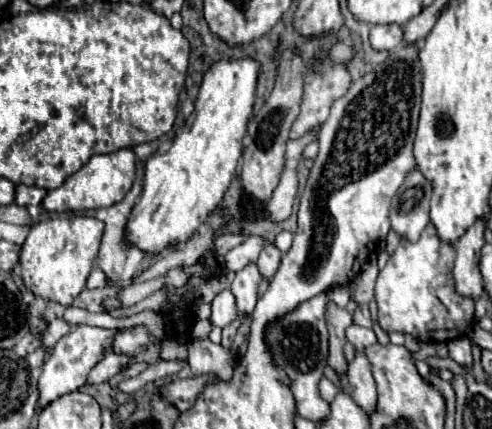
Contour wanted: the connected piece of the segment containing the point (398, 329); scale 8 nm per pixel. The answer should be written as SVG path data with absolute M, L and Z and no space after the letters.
M428 225L416 243L400 239L398 249L388 259L376 279L378 323L388 333L410 333L418 341L446 341L468 335L474 323L475 302L459 295L452 278L454 247L444 245L434 225Z

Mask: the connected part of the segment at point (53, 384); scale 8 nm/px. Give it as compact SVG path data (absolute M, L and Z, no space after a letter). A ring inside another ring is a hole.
M78 325L74 331L70 331L66 337L62 337L50 359L42 367L40 375L40 405L46 407L54 399L78 391L88 377L88 371L102 361L104 351L108 351L108 343L112 343L112 335L116 335L118 329L102 329L102 327L92 327L92 325Z

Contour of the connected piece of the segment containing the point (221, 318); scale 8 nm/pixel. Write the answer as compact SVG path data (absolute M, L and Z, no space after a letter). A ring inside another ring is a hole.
M220 291L212 301L210 323L216 327L226 327L236 317L236 297L232 291Z

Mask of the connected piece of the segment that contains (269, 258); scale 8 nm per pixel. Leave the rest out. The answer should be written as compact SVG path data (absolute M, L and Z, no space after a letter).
M268 245L260 259L258 259L258 269L260 269L260 275L262 279L270 281L272 275L278 271L278 265L280 265L280 259L282 259L282 251L276 247L276 245Z

